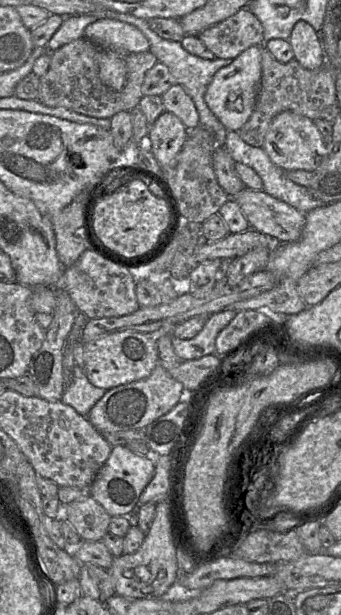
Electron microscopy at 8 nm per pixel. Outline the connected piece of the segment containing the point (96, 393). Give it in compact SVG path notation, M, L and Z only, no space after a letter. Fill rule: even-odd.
M75 363L73 382L65 388L61 401L87 417L92 407L105 395L106 391L92 385L84 371Z

